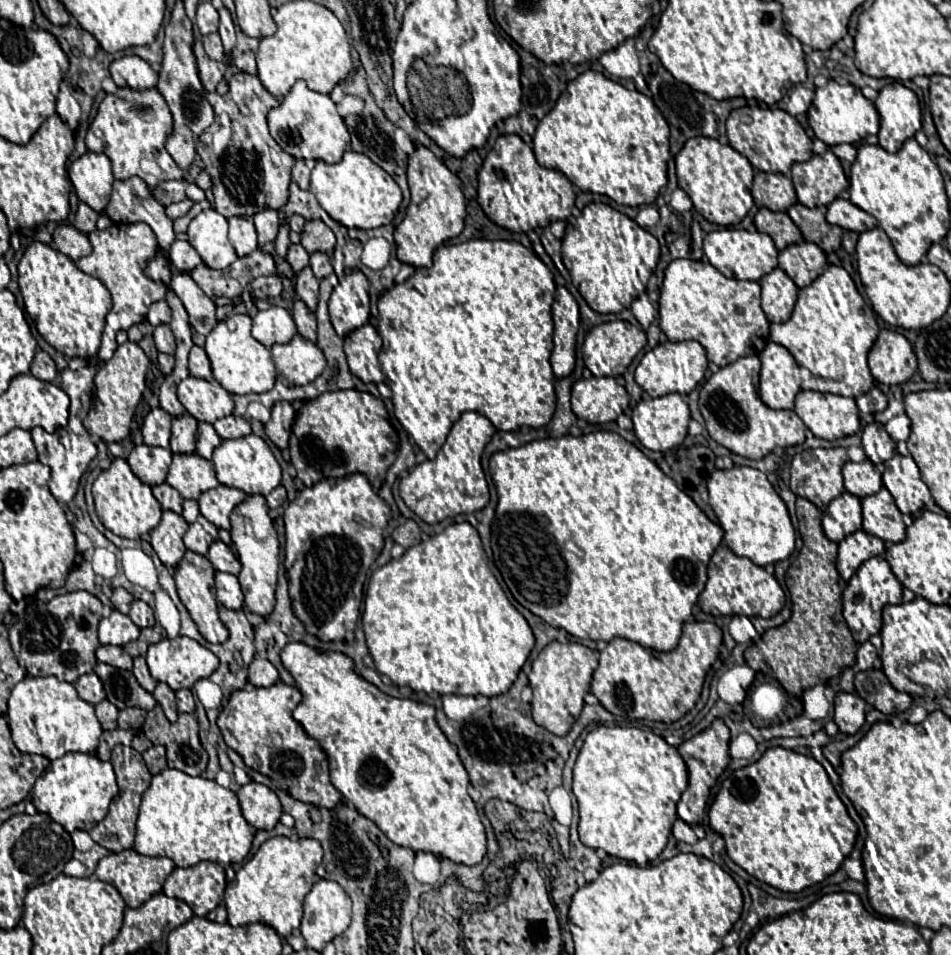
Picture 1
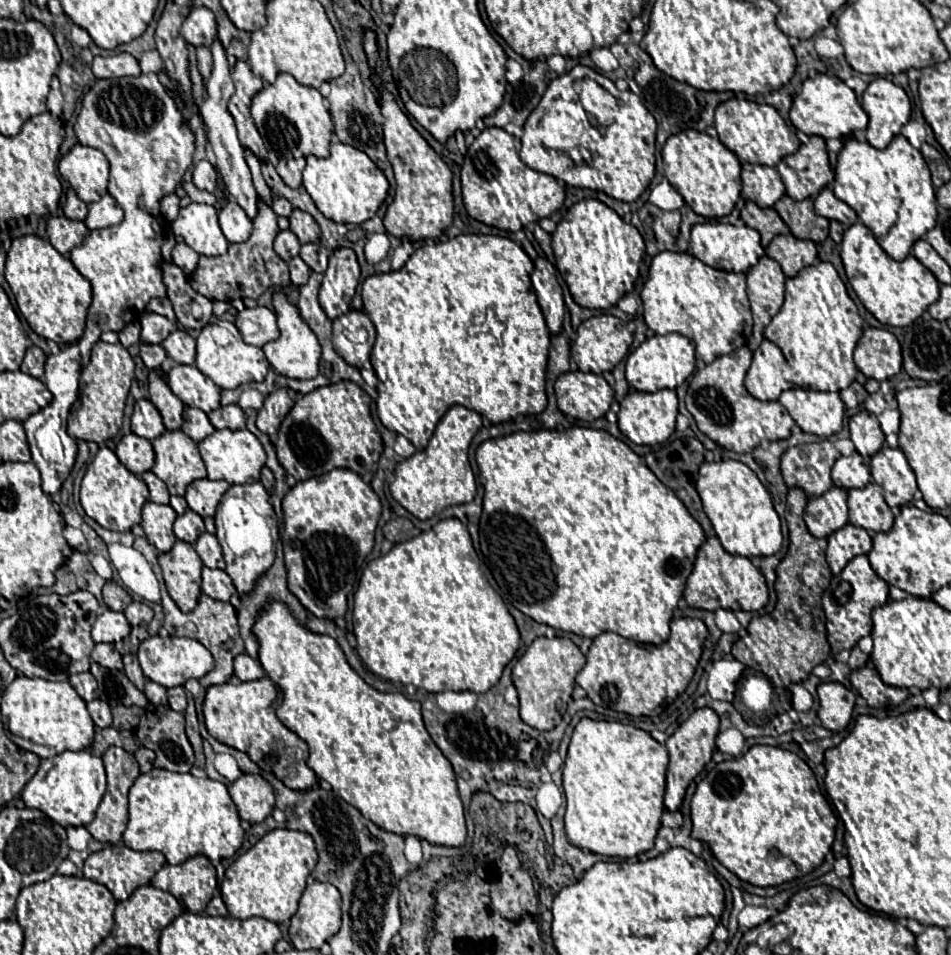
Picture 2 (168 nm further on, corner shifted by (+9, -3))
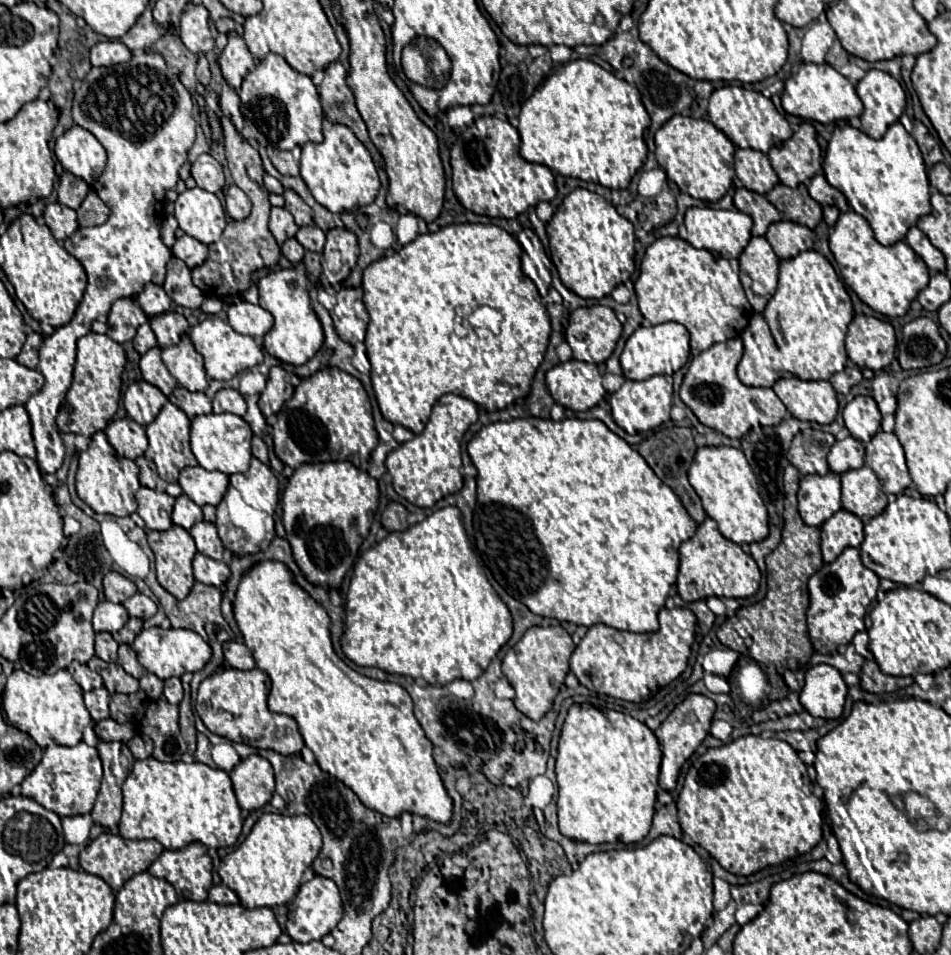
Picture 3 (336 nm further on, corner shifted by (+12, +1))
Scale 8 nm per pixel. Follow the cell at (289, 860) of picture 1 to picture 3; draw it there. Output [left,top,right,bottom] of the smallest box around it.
[218,813,320,909]

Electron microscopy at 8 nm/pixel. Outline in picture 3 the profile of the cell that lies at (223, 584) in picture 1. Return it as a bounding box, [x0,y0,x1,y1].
[194,553,230,587]

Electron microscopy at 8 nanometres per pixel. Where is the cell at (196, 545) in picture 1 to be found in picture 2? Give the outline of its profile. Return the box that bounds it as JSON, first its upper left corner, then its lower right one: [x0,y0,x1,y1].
[173,509,205,543]

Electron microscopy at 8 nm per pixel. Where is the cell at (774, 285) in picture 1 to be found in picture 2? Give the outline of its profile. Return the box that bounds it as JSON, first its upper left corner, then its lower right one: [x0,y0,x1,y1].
[747,255,785,349]

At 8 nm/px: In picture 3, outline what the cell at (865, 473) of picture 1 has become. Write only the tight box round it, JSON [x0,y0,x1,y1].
[828,437,864,475]

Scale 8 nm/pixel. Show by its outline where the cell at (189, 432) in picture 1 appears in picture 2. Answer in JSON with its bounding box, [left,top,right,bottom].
[149,369,183,429]

